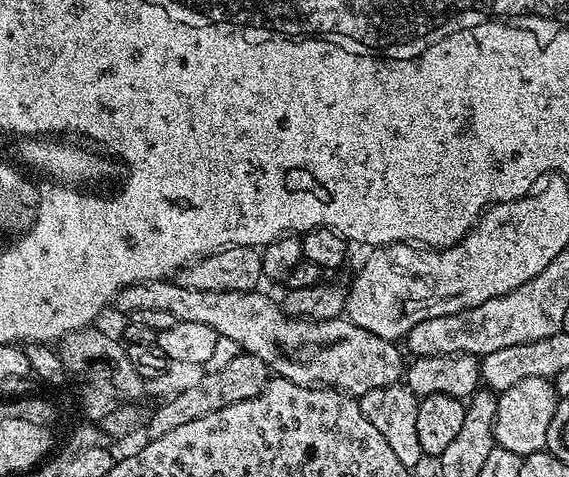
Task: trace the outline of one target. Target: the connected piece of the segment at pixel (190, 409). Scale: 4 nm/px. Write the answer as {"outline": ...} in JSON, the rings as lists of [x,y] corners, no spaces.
{"outline":[[[241,351],[224,369],[206,374],[203,378],[205,380],[185,388],[181,395],[169,400],[155,413],[153,411],[145,428],[146,438],[158,439],[166,433],[171,433],[176,426],[185,425],[188,421],[206,416],[207,413],[218,412],[228,405],[239,404],[250,400],[251,397],[259,396],[270,377],[271,372],[261,358]]]}

